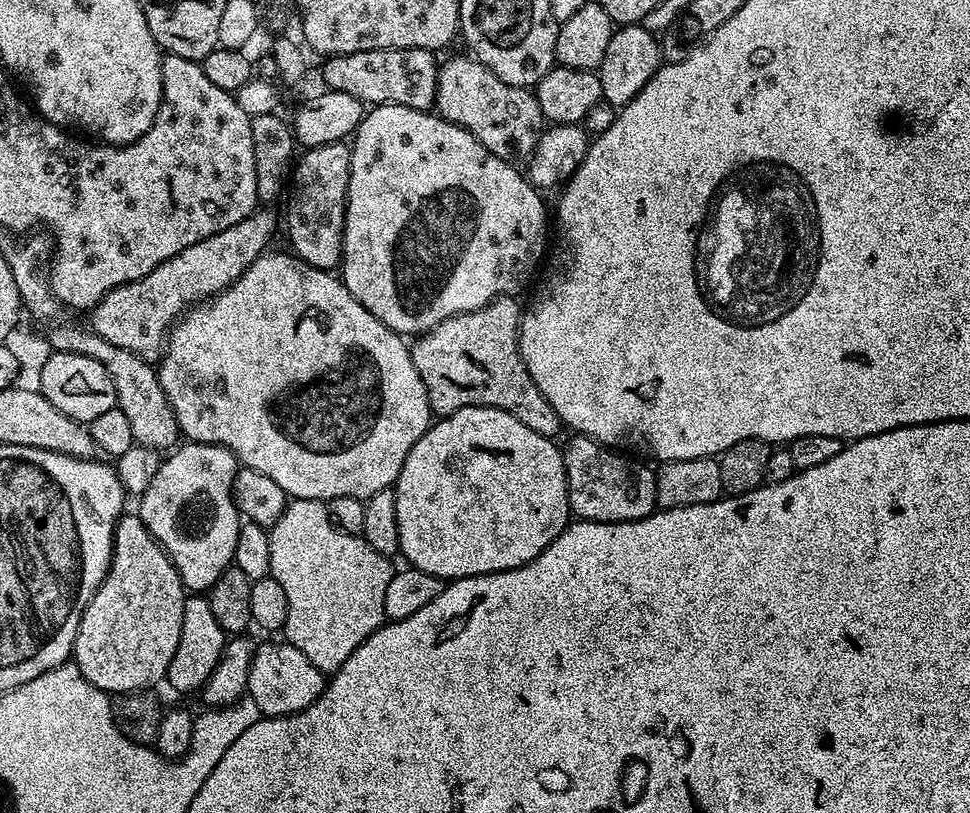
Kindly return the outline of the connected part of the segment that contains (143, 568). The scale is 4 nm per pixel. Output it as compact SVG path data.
M121 515L116 523L116 532L112 535L112 561L108 567L102 586L90 598L86 610L82 614L82 622L78 622L78 634L74 638L72 660L78 670L94 686L98 686L109 694L117 692L138 692L151 689L168 675L170 658L174 658L174 650L178 650L178 638L182 638L182 614L186 589L180 581L178 570L170 562L170 558L160 548L159 542L146 530L139 515Z

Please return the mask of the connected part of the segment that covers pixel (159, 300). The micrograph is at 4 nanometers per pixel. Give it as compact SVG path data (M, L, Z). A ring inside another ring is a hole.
M264 206L257 207L242 222L234 222L234 226L226 226L218 234L210 238L202 238L202 242L194 242L194 246L186 246L174 258L154 266L150 274L138 278L134 282L126 282L114 290L107 292L90 310L90 327L96 335L106 338L106 342L114 342L114 346L122 346L122 350L130 350L130 354L138 354L149 362L159 361L165 347L166 337L173 324L184 315L189 306L195 306L229 288L234 281L250 267L252 263L269 251L272 235L276 232L276 216Z

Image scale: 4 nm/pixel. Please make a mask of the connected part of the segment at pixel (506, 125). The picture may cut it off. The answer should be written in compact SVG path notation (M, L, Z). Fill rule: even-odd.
M471 55L452 56L440 64L435 111L443 120L462 126L490 154L509 162L520 162L532 155L541 133L546 128L542 110L538 106L535 91L510 86L496 74L486 70L482 62Z

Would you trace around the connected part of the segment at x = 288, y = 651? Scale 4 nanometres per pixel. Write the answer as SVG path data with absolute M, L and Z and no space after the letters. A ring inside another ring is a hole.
M287 642L279 643L257 643L250 662L246 692L258 706L261 717L289 716L306 710L322 694L326 683L325 673L319 672L302 650Z

